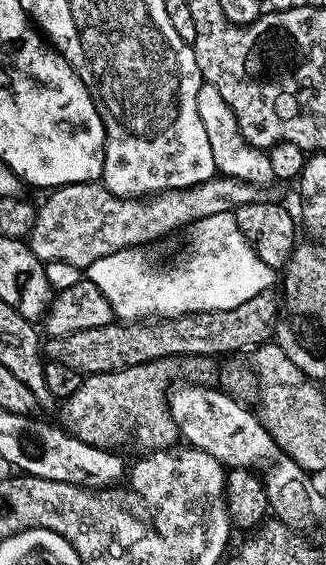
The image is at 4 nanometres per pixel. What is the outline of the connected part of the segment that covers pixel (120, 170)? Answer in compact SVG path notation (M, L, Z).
M195 116L193 124L173 124L155 140L137 138L119 126L119 120L101 118L105 127L105 171L103 183L116 196L137 198L142 194L156 194L167 188L187 188L190 184L201 184L218 175L215 158L211 158L211 142L207 142L207 130L203 130L203 118Z

